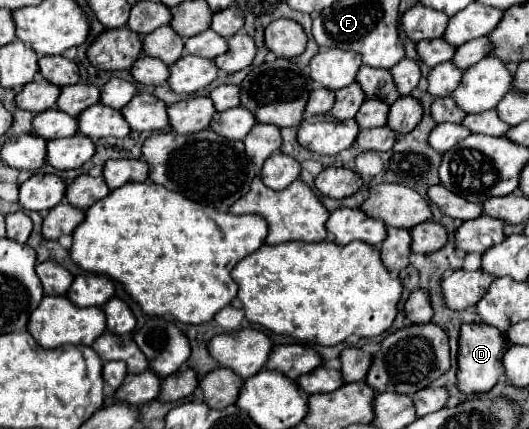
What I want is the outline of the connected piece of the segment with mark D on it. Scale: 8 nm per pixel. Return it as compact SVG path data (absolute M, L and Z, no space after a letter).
M469 323L461 327L459 337L459 371L457 371L457 385L463 393L487 393L499 377L505 373L503 369L503 355L509 349L507 335L499 329L493 329L485 323Z

